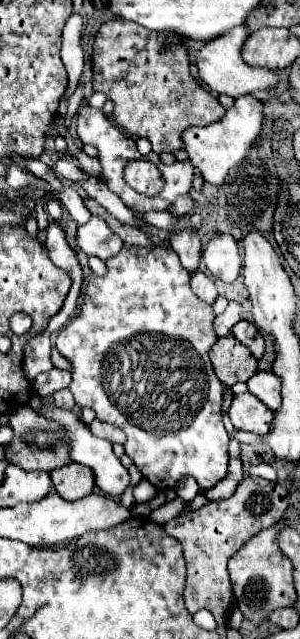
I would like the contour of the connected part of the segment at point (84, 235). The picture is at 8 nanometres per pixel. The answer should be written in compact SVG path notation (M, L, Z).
M90 217L88 223L78 227L76 243L88 255L94 255L102 261L118 255L124 247L124 241L112 233L108 223L102 217Z

